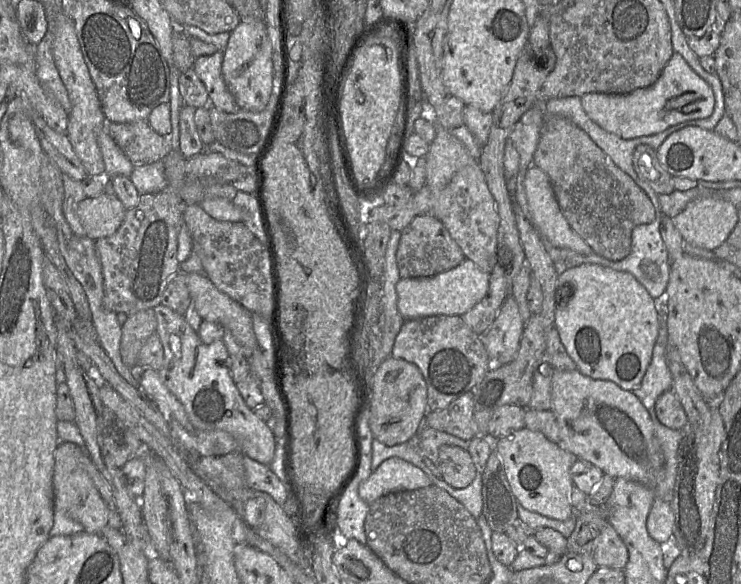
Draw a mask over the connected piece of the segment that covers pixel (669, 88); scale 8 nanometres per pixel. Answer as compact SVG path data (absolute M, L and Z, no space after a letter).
M673 52L654 84L628 94L588 93L580 97L589 118L604 130L623 139L660 133L678 123L709 117L714 109L714 94L677 52Z

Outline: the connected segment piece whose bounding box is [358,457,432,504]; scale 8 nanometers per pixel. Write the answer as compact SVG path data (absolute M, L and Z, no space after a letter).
M391 457L360 484L358 493L367 504L371 504L391 492L415 490L430 485L431 480L420 468L404 459Z

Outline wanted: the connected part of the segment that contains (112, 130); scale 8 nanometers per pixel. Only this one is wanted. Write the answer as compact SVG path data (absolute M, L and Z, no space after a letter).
M147 121L109 123L107 130L133 166L163 160L171 151L168 134L156 133Z

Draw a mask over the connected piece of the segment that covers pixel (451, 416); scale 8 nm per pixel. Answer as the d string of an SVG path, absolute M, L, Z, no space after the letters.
M468 391L446 408L429 412L426 415L426 426L463 440L471 440L477 435L473 410L473 394Z

